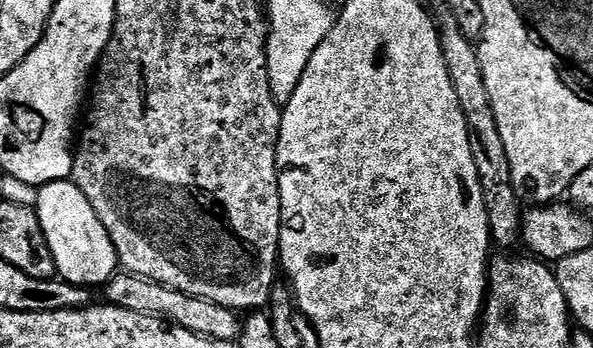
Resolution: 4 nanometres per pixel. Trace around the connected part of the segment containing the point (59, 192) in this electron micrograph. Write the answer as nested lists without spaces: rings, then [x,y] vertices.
[[[71,180],[47,182],[39,187],[39,191],[34,209],[42,224],[46,244],[50,244],[50,252],[56,261],[57,275],[71,286],[103,287],[117,273],[118,259],[114,244],[102,220],[98,220],[90,200],[86,200]]]

